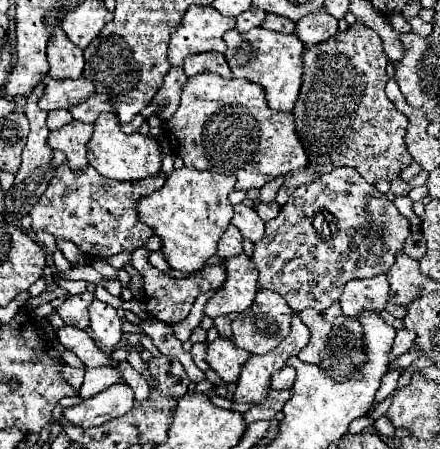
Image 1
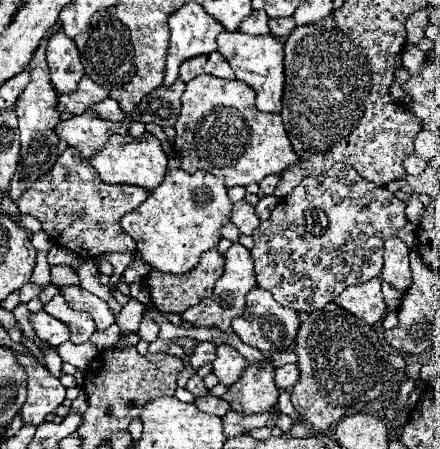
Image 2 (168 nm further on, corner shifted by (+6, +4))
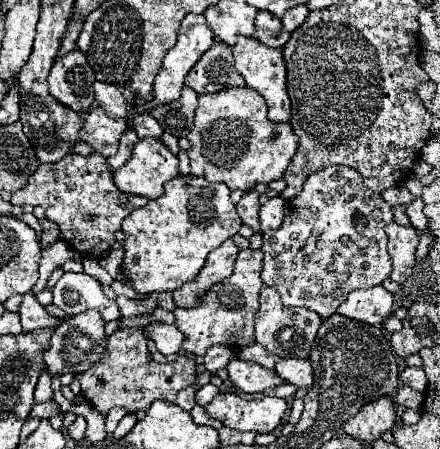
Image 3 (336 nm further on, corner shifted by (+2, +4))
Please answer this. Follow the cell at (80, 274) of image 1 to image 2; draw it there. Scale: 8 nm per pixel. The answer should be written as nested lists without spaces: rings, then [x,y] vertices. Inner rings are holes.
[[[29,282],[29,284],[25,284],[25,286],[19,290],[19,302],[27,304],[31,298],[37,298],[37,296],[39,296],[39,292],[41,292],[41,288]]]

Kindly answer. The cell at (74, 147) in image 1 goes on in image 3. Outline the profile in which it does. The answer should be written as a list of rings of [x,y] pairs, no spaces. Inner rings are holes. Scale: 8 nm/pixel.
[[[95,108],[87,114],[85,124],[79,132],[79,138],[83,142],[87,142],[103,158],[109,158],[117,152],[119,136],[125,128],[127,128],[125,120],[115,120],[115,118],[107,116],[101,108]]]

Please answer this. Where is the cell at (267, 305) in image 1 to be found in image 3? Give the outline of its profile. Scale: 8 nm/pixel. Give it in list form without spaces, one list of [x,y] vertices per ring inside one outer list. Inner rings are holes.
[[[265,286],[259,294],[259,310],[255,314],[255,342],[265,346],[271,354],[281,358],[307,358],[315,334],[321,326],[321,318],[307,308],[285,308],[275,288]]]

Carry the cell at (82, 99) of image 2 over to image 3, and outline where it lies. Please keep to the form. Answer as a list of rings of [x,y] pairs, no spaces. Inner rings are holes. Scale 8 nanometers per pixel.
[[[93,82],[95,102],[113,118],[125,118],[127,106],[133,102],[133,92],[127,88],[117,88],[107,82]]]

